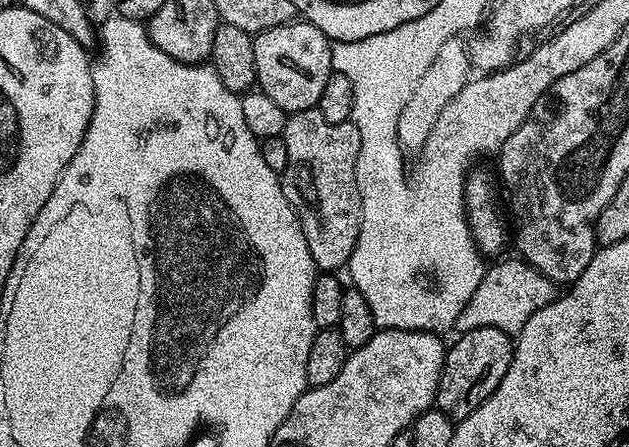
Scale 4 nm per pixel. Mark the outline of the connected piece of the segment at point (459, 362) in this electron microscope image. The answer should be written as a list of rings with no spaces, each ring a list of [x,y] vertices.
[[[492,326],[468,330],[457,338],[459,340],[446,349],[436,397],[437,411],[455,422],[468,418],[468,414],[472,414],[472,410],[480,407],[494,393],[496,386],[500,386],[500,378],[504,378],[508,366],[512,366],[515,345],[510,334]]]

